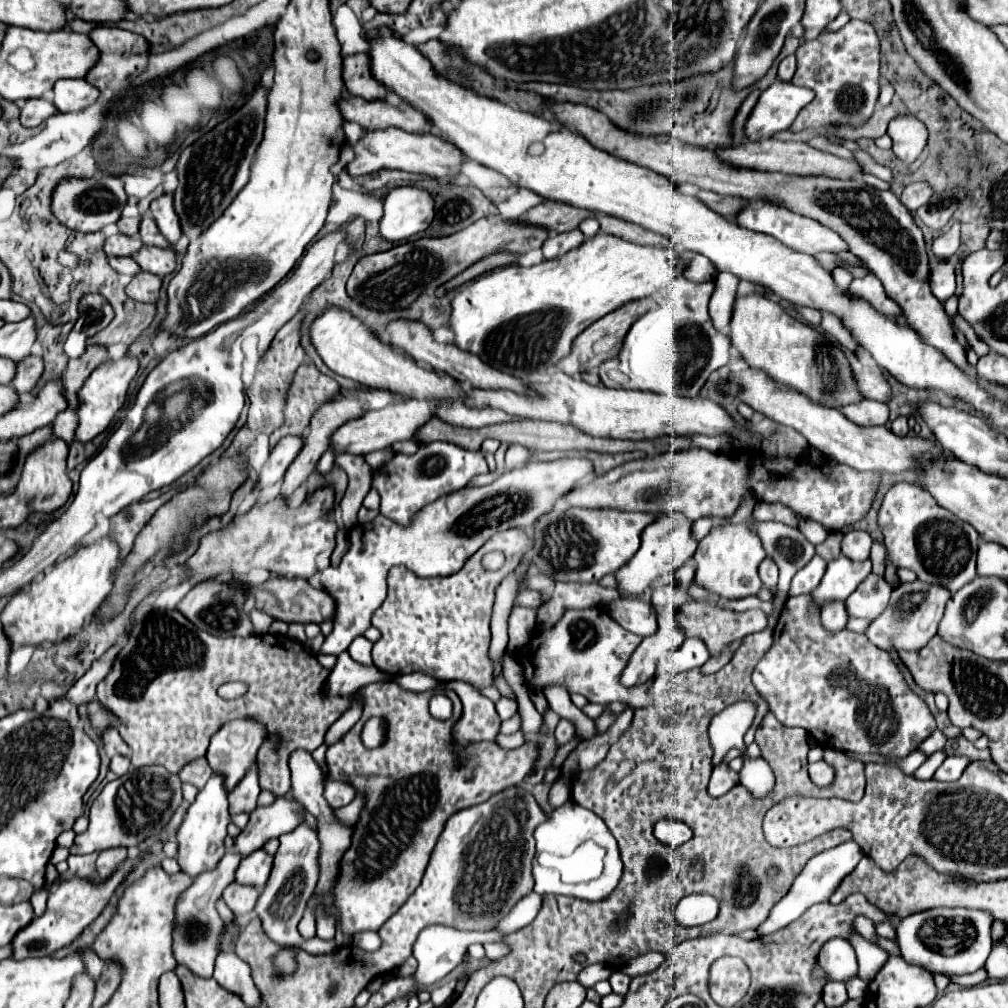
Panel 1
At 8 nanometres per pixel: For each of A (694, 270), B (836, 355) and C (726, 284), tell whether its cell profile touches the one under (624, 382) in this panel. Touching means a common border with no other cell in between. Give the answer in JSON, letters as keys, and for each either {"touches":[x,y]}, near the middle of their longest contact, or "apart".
{"A":{"touches":[695,282]},"B":{"touches":[729,339]},"C":{"touches":[708,309]}}

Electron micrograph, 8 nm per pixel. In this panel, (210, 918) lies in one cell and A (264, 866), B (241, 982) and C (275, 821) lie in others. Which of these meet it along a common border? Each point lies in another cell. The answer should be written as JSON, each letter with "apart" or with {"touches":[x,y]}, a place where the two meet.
{"A":{"touches":[237,868]},"B":{"touches":[214,964]},"C":{"touches":[236,853]}}

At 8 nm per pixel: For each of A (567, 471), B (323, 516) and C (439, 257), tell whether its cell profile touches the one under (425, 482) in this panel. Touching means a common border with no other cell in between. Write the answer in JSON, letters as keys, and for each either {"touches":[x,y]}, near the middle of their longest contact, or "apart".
{"A":{"touches":[420,509]},"B":"apart","C":"apart"}

